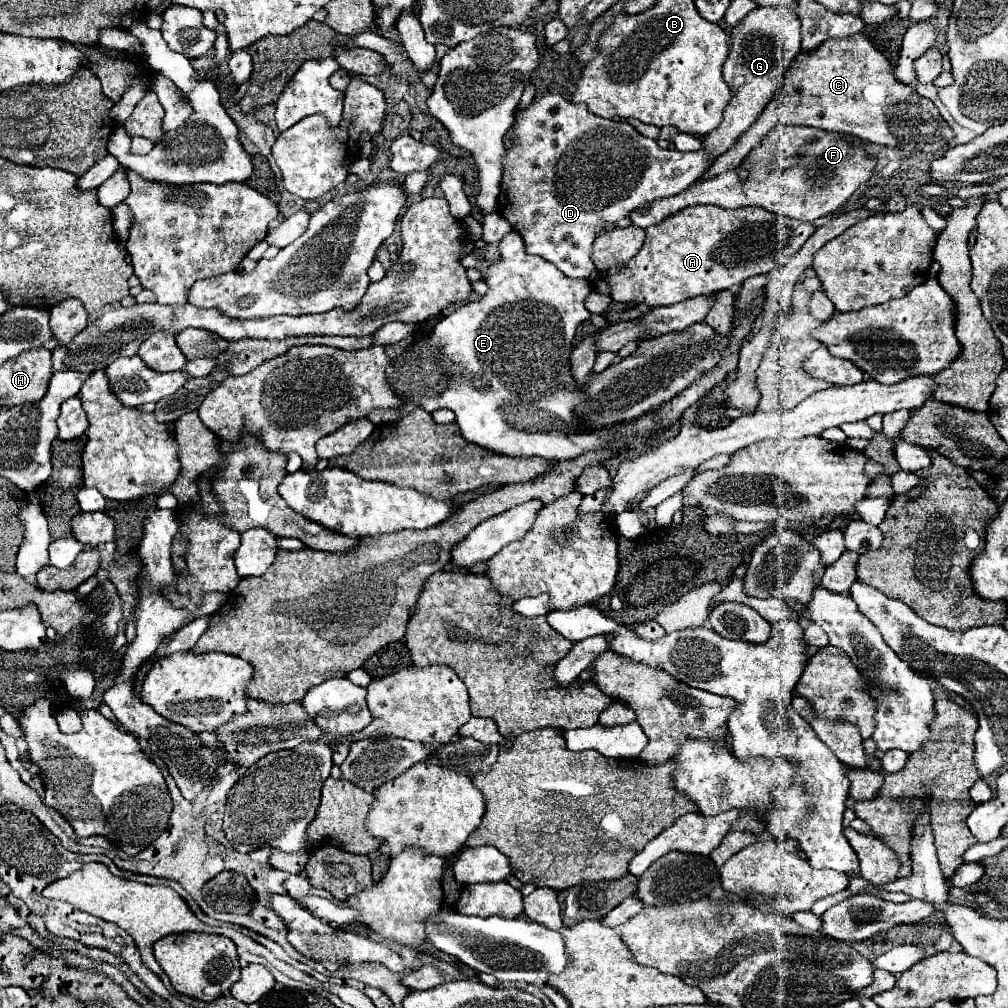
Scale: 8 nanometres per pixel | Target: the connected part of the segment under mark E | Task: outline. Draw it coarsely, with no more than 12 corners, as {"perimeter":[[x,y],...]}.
{"perimeter":[[512,230],[489,294],[387,378],[511,458],[641,452],[657,412],[583,432],[591,282]]}

